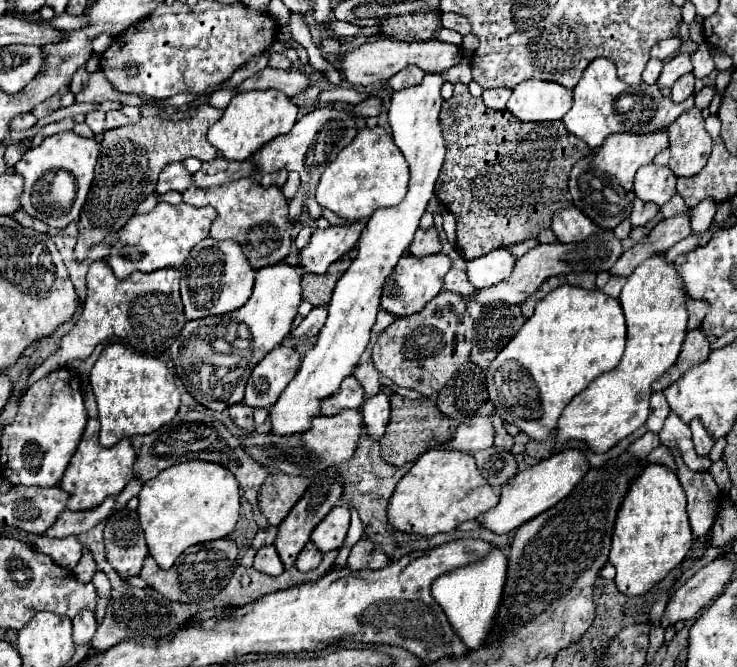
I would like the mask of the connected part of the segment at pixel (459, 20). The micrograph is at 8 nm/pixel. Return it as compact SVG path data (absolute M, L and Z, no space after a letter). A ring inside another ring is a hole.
M442 13L442 25L446 29L454 29L454 31L458 31L462 35L472 33L472 25L470 25L468 17L458 15L458 13Z

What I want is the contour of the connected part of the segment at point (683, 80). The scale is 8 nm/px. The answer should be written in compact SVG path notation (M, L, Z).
M686 73L686 75L682 75L682 77L672 85L672 95L670 95L670 99L672 99L674 103L682 103L682 101L688 99L692 93L694 93L694 75L692 75L692 73Z

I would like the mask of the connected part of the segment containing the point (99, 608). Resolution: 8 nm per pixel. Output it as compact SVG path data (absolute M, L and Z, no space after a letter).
M96 571L96 575L92 577L92 583L94 583L96 593L98 593L98 601L96 601L96 621L100 623L102 617L104 617L108 599L110 599L110 581L108 581L108 577L106 577L104 571Z

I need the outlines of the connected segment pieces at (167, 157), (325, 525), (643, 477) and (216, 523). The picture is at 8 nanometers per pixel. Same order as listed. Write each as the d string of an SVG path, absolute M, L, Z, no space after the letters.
M200 105L196 109L178 111L172 117L148 117L138 123L128 123L104 133L100 143L100 157L96 163L96 175L92 189L82 207L78 221L80 235L74 249L78 261L82 261L92 247L102 243L108 235L118 233L126 221L136 213L136 207L156 191L156 179L160 169L172 161L184 161L186 157L196 157L200 161L212 161L217 157L208 139L206 131L212 123L222 117L222 109Z
M334 507L312 531L312 543L322 551L328 553L332 549L340 549L346 533L350 527L350 511L348 507Z
M648 463L640 475L632 479L622 505L616 515L610 563L616 567L616 587L626 595L644 595L668 571L672 571L690 551L694 541L688 515L686 495L678 483L678 477L660 463Z
M186 461L160 471L144 483L138 499L138 517L148 551L164 569L172 567L188 547L228 537L240 517L240 489L234 473L210 461Z

